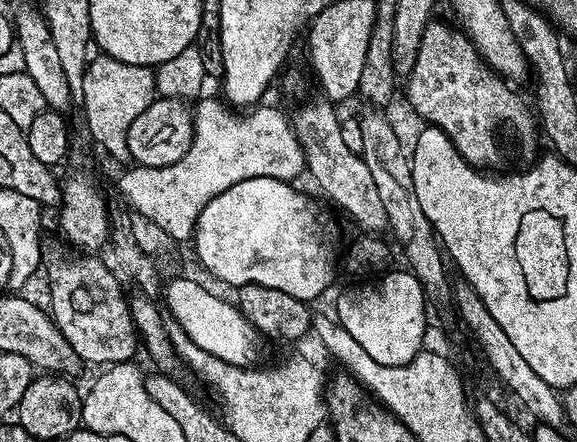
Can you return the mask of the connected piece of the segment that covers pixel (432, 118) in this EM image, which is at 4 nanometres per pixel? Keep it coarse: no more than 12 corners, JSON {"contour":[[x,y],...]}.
{"contour":[[428,23],[406,101],[487,173],[536,162],[532,108]]}

